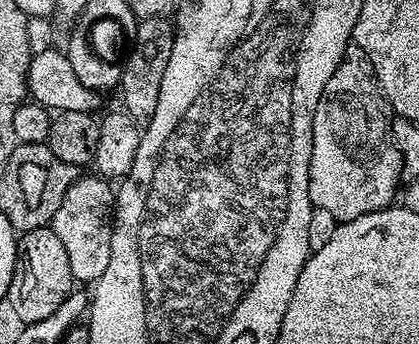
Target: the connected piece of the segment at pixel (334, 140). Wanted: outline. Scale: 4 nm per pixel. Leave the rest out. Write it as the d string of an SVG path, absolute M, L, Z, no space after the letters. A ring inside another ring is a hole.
M354 44L348 45L343 53L343 62L329 76L329 84L325 84L325 92L321 92L321 100L317 104L317 112L313 116L313 156L309 160L309 196L312 207L329 212L336 223L357 220L357 216L369 216L369 212L377 212L392 205L396 201L397 191L401 186L403 161L401 152L391 139L391 119L393 111L387 105L379 82L375 79L373 64L365 52Z

